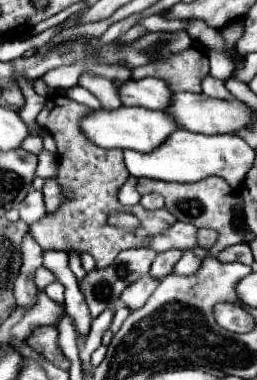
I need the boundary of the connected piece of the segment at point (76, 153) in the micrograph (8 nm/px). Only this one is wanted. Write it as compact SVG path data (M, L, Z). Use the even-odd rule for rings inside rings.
M50 94L46 98L46 106L38 114L38 122L48 128L58 144L60 166L56 174L56 182L62 188L64 204L60 212L46 214L42 220L30 224L30 236L44 248L44 250L68 250L74 248L78 254L90 252L96 260L98 268L106 268L106 264L114 262L114 256L126 248L142 248L146 240L166 228L170 228L176 218L166 210L146 210L142 206L122 206L116 198L120 186L126 182L128 172L122 160L122 148L100 148L80 130L82 116L88 116L92 108L70 100L64 94ZM110 212L130 212L140 220L136 230L124 230L118 226L110 226L108 214Z

